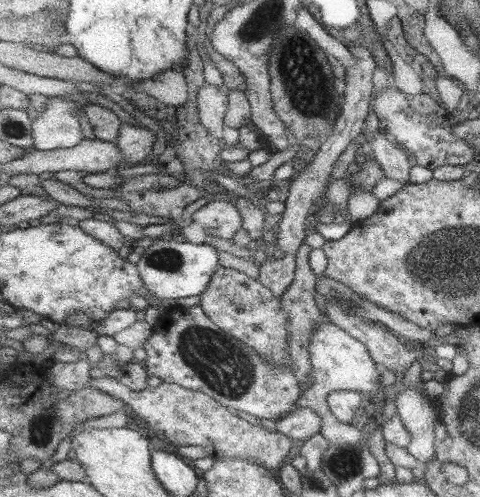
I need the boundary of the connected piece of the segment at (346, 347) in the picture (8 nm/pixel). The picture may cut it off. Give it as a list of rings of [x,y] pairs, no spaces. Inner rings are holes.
[[[333,322],[323,323],[313,335],[313,343],[310,348],[313,367],[313,377],[316,378],[315,384],[307,391],[303,392],[300,399],[295,402],[295,406],[289,410],[295,411],[301,408],[312,408],[319,413],[323,419],[321,434],[331,442],[331,444],[351,444],[357,441],[359,432],[353,426],[345,426],[331,412],[328,398],[332,392],[337,390],[350,390],[351,392],[361,392],[372,395],[381,391],[381,367],[373,360],[368,347],[353,338],[346,330],[337,326]]]

